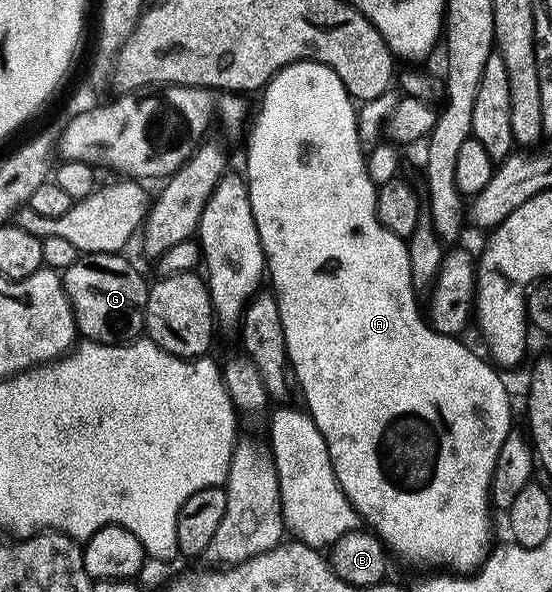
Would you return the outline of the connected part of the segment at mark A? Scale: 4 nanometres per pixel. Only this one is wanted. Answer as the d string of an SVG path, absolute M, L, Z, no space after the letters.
M294 63L293 66L284 69L281 74L276 75L275 78L267 84L265 90L262 92L261 98L263 98L263 104L259 107L259 116L257 116L257 114L254 116L253 122L249 127L251 136L247 139L247 171L245 170L245 178L247 188L249 189L251 204L253 205L253 217L257 221L257 229L261 233L261 241L263 242L263 248L267 254L269 283L272 283L273 286L271 287L273 288L276 301L279 302L281 323L284 325L289 367L293 372L294 378L296 375L296 377L299 378L300 385L303 386L303 399L307 402L305 407L310 414L311 420L317 425L317 429L321 429L321 433L329 445L329 453L331 454L331 460L335 466L337 481L341 485L343 492L349 497L349 501L355 506L356 511L358 511L360 520L362 520L374 534L378 535L394 554L396 551L405 562L428 563L431 567L439 567L435 569L446 569L451 573L478 572L493 554L493 546L491 547L491 511L493 512L491 482L493 481L493 473L497 469L497 457L501 453L501 445L505 445L505 441L509 438L513 430L513 424L511 424L511 395L507 392L507 387L503 384L502 377L498 375L500 372L496 370L486 358L483 360L481 356L474 355L465 344L459 343L463 341L460 341L458 338L450 335L442 335L434 331L431 328L430 322L425 318L424 312L423 315L419 312L419 303L417 301L419 299L417 298L413 285L413 273L411 272L408 244L404 242L404 240L398 239L393 233L389 233L381 225L379 214L377 213L377 197L379 193L377 186L370 177L368 171L368 156L365 154L362 138L359 135L359 111L351 96L348 95L345 85L341 81L341 77L337 77L337 73L333 73L333 69L329 69L320 63Z

